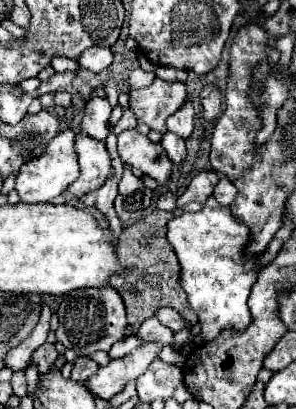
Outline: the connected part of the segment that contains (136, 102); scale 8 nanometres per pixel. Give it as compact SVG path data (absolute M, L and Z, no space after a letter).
M154 78L146 88L130 90L130 108L136 118L162 134L166 132L166 118L182 106L182 100L186 100L186 84L182 82Z

